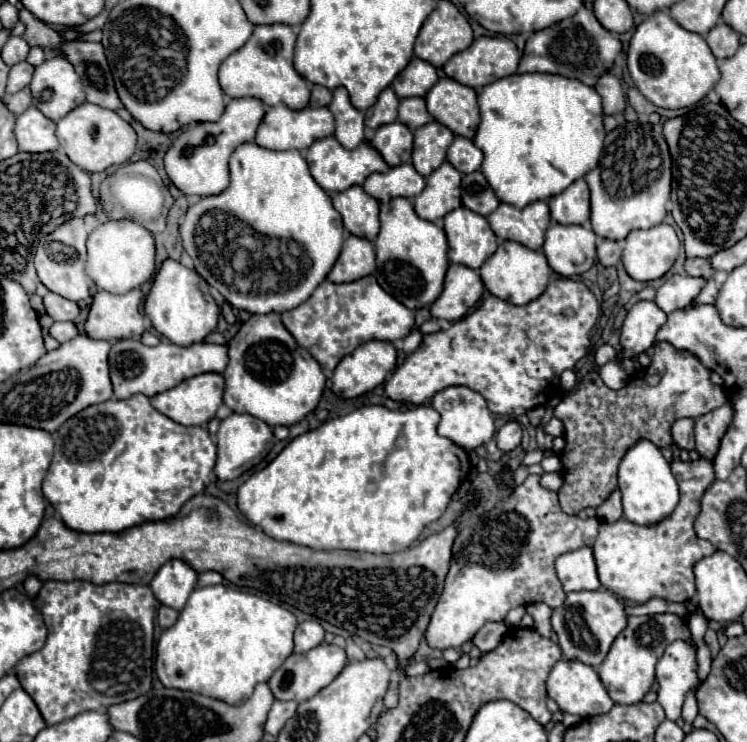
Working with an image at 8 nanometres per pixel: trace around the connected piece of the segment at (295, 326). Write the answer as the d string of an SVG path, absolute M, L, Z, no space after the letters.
M364 276L348 284L334 284L330 280L324 280L304 304L290 312L284 312L282 320L288 332L296 336L296 342L302 348L308 348L308 352L316 356L320 368L328 372L332 372L338 362L362 342L398 342L408 336L415 326L414 312L386 294L374 276Z

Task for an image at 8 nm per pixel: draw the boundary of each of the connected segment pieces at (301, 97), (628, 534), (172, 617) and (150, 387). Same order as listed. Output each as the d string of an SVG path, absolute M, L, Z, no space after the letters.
M288 24L256 26L250 40L220 64L218 78L222 90L230 98L242 98L242 96L260 98L266 106L286 104L292 110L306 108L310 100L310 84L292 66L294 42L296 34Z
M710 460L696 462L672 462L672 474L680 486L680 502L672 516L656 526L638 526L624 518L618 522L602 522L598 538L594 542L594 558L598 566L600 582L606 590L626 598L630 602L648 602L650 598L664 598L670 602L686 602L696 596L694 564L710 554L714 546L708 540L700 540L694 532L694 520L700 514L700 496L716 480Z
M160 606L158 610L158 624L160 628L170 628L178 618L178 612L174 608L168 608L168 606Z
M124 338L112 344L110 348L110 380L114 384L114 398L124 400L132 394L154 394L166 392L178 386L182 380L204 374L204 372L224 372L228 364L228 342L208 344L196 342L190 346L178 346L172 342L160 342L158 346L144 346L140 340Z

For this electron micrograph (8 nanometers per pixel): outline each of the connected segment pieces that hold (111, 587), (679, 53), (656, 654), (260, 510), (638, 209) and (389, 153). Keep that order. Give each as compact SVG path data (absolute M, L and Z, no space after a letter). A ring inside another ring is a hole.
M86 580L74 582L44 582L34 606L42 612L48 628L44 648L20 660L14 674L20 678L22 688L32 696L46 724L58 724L74 718L86 710L106 710L112 704L134 700L152 688L152 662L154 662L154 616L158 602L148 586L132 584L92 584Z
M658 10L634 32L628 46L630 78L642 96L658 108L686 108L698 104L720 80L716 58L700 34L684 30L670 14Z
M654 614L654 616L628 616L626 628L612 642L612 648L598 668L598 676L606 686L610 698L616 704L640 702L654 682L654 666L662 658L668 644L676 640L692 640L688 624L676 614Z
M364 406L364 408L358 408L350 414L346 414L346 416L328 420L322 426L318 426L316 430L310 430L310 432L294 438L276 456L276 460L272 460L264 470L252 474L238 488L238 508L252 524L260 526L264 534L268 534L276 540L288 540L292 544L308 546L312 550L356 550L356 552L372 552L372 554L400 552L400 550L408 548L430 522L438 520L444 514L452 494L462 486L462 482L468 478L468 472L472 468L470 456L466 454L466 450L462 450L460 446L456 446L448 438L438 436L438 432L436 432L438 422L440 422L440 414L432 406L416 406L416 408L406 410L406 412L392 412L384 406Z
M622 122L620 126L606 134L604 144L606 152L602 156L602 162L592 172L586 174L586 182L592 192L592 230L608 240L624 240L632 230L652 228L664 220L666 202L670 198L672 188L672 158L662 128L656 126L654 132L654 126L650 122Z
M400 122L384 124L376 130L376 136L370 144L382 154L382 158L390 166L400 166L404 162L410 162L412 130Z

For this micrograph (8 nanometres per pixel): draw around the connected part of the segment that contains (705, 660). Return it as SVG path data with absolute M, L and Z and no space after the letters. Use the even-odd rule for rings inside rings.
M700 644L700 646L698 646L696 660L698 660L698 680L700 680L700 684L702 684L702 682L708 678L708 674L710 674L710 662L712 662L710 650L708 650L706 644Z

